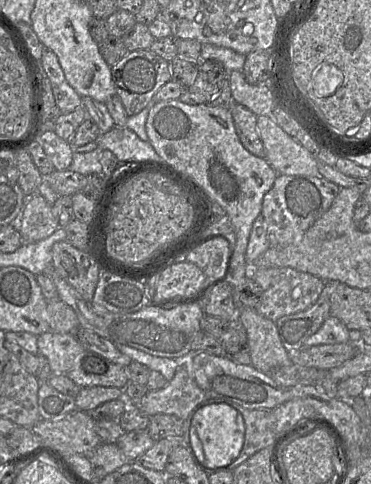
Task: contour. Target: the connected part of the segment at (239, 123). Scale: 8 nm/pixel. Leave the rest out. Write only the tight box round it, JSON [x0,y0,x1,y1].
[229,103,266,158]

